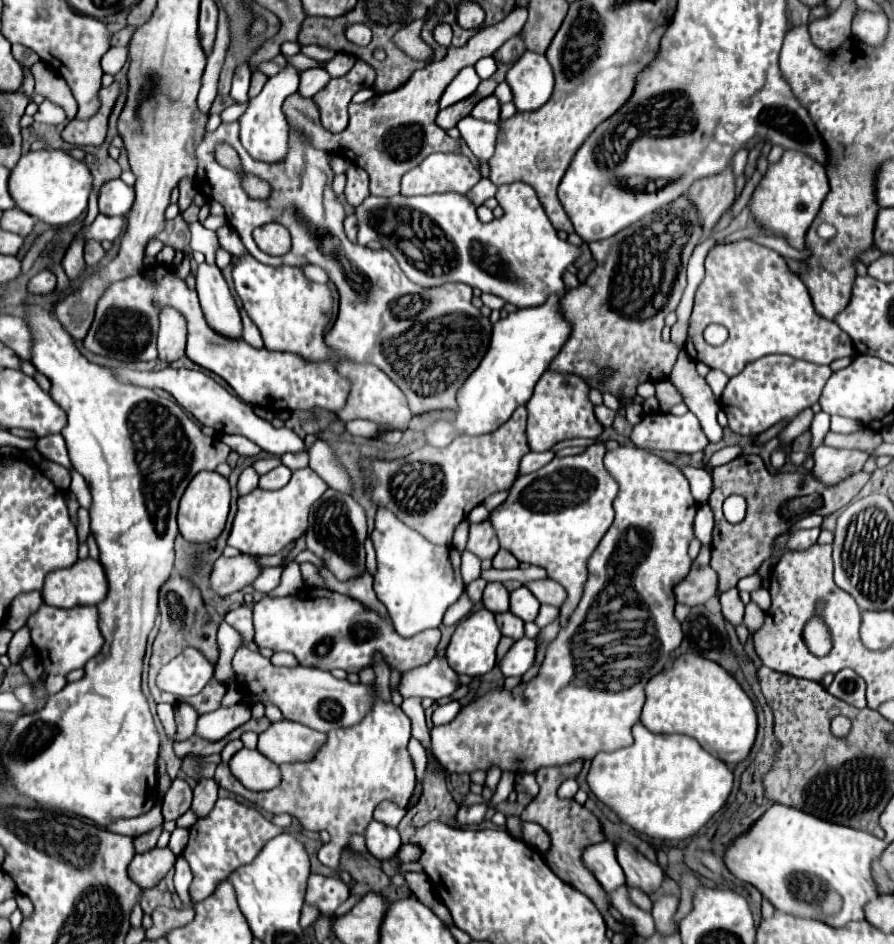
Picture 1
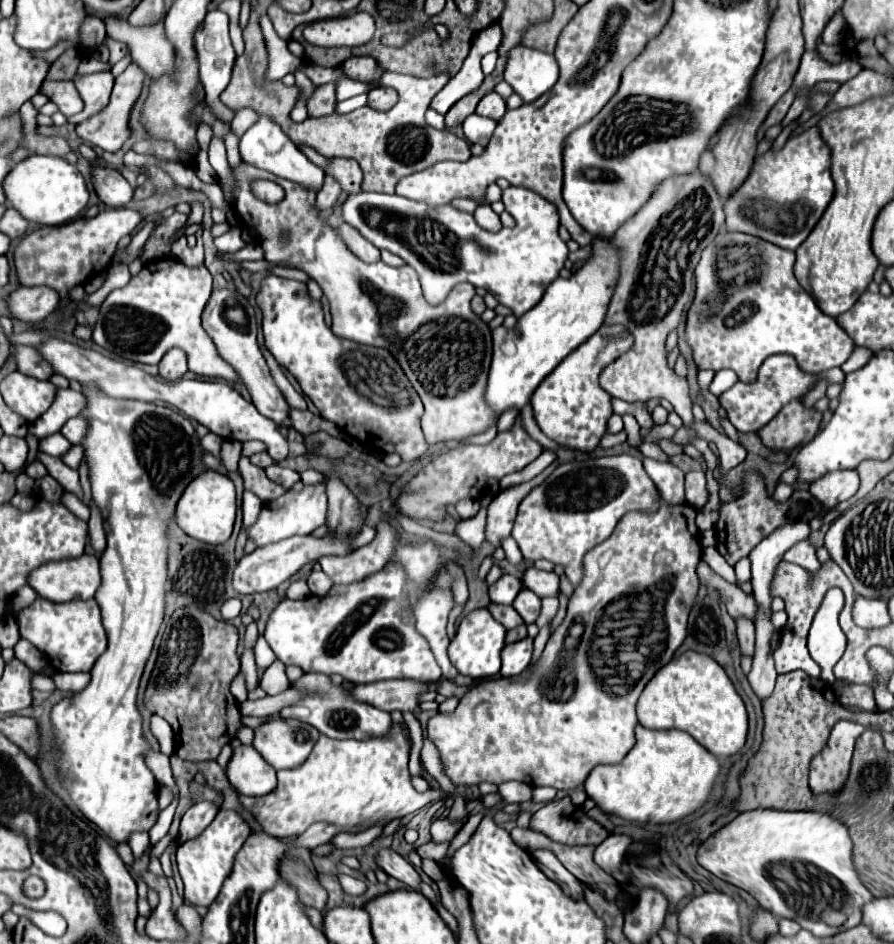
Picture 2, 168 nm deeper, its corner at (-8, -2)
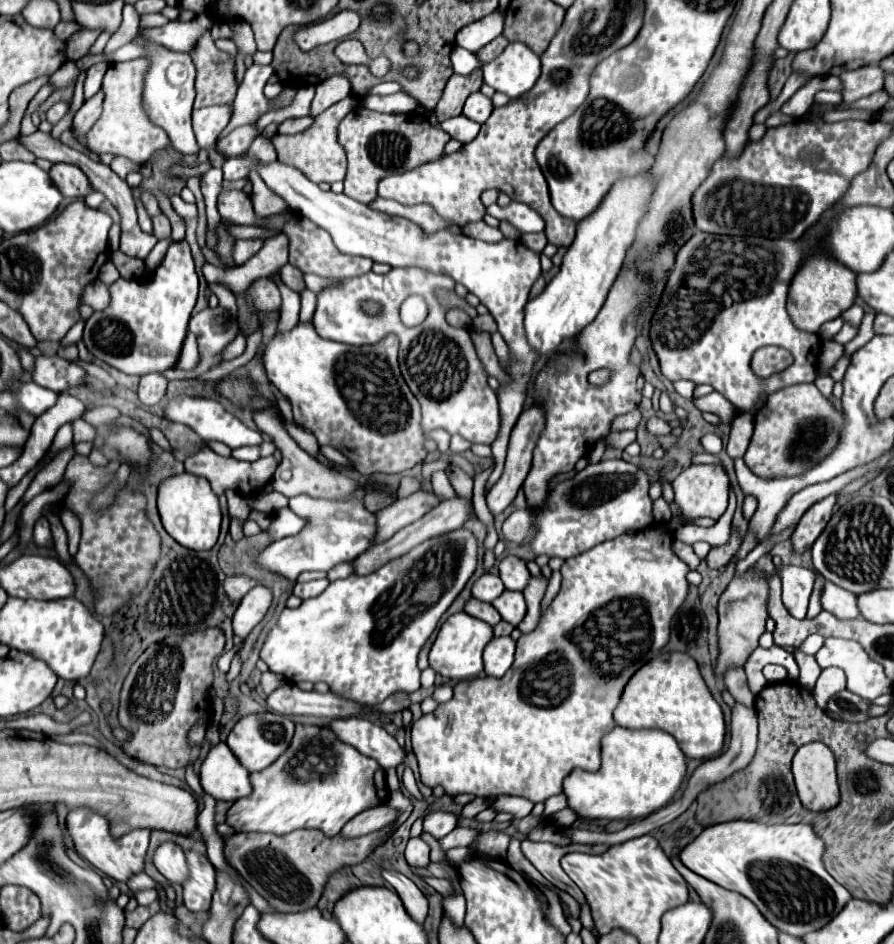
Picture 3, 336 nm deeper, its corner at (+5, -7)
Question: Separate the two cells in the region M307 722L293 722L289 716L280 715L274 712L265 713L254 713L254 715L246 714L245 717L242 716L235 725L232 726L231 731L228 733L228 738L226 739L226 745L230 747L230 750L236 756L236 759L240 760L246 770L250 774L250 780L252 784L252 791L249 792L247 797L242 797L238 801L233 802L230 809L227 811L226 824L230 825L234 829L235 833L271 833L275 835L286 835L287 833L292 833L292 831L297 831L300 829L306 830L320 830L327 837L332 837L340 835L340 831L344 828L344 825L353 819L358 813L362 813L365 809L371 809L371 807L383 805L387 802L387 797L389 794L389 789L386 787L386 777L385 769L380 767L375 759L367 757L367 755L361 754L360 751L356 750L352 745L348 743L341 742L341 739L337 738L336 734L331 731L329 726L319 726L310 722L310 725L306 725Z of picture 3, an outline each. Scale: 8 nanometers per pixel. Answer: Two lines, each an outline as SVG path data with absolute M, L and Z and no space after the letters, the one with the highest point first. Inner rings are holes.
M268 710L265 713L246 714L232 726L226 739L226 745L230 747L243 767L252 774L272 765L277 757L286 750L294 736L295 724L289 716Z
M297 722L290 745L276 761L255 773L250 774L252 791L247 797L233 802L227 811L226 824L235 833L271 833L286 835L300 829L320 830L327 837L340 835L344 825L365 809L387 802L389 789L386 787L385 769L375 759L361 754L352 745L341 742L329 726L319 726L310 722Z

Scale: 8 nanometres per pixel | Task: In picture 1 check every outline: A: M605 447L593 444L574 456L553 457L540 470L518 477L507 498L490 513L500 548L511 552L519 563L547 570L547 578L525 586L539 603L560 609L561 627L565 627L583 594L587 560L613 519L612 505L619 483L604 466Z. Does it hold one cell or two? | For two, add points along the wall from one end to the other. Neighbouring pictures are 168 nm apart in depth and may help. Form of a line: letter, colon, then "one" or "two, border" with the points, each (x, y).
A: two, border (547, 577), (554, 579), (566, 591), (566, 597), (560, 605), (560, 609)

